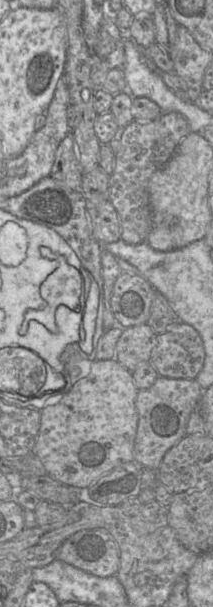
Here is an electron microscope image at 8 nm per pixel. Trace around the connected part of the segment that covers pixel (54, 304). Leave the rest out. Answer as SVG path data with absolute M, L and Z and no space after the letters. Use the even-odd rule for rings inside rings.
M40 247L40 254L44 258L57 260L59 266L40 286L40 295L45 301L44 308L26 311L23 323L18 330L20 336L26 335L31 320L38 321L51 333L57 333L58 327L55 322L55 311L59 305L65 305L75 312L79 311L82 289L80 272L75 267L69 265L63 256L55 254L48 247Z

